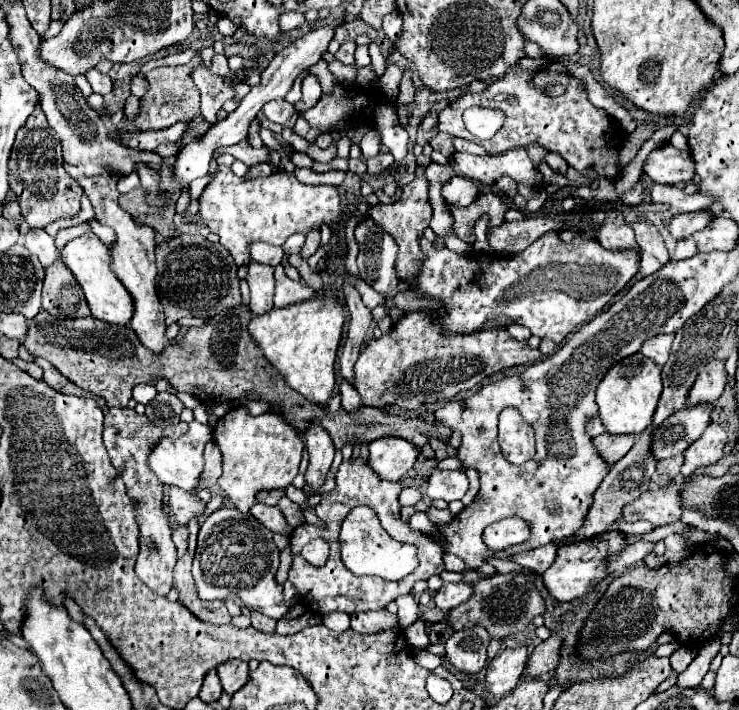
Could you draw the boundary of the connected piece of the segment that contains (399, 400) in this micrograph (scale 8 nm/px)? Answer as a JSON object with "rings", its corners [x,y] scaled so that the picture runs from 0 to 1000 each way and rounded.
{"rings":[[[552,439],[530,459],[528,470],[503,479],[487,499],[479,513],[479,546],[495,572],[520,575],[536,566],[536,572],[558,577],[568,569],[604,563],[636,549],[674,521],[720,513],[731,504],[731,493],[720,493],[712,482],[690,476],[679,462],[641,468],[636,473],[604,473],[579,442]]]}

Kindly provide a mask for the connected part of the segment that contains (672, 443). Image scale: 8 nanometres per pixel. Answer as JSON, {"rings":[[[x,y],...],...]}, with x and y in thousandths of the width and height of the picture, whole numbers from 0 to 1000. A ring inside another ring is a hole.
{"rings":[[[945,569],[904,586],[896,597],[890,597],[890,603],[885,603],[880,639],[888,648],[923,639],[939,620],[950,614],[953,603],[961,597],[961,580],[963,569]]]}

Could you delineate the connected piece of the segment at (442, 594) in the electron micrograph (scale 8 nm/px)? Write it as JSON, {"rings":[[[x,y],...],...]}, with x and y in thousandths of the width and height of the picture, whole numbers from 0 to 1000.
{"rings":[[[601,820],[598,828],[587,837],[587,851],[595,859],[612,859],[614,854],[631,848],[639,837],[639,828],[631,820]]]}

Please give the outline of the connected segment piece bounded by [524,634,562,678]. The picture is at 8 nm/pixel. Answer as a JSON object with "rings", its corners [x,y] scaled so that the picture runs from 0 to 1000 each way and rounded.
{"rings":[[[747,893],[742,901],[736,901],[733,907],[728,907],[717,918],[709,952],[712,955],[725,955],[725,952],[733,952],[733,949],[744,946],[752,938],[752,932],[755,932],[758,907],[760,907],[760,901],[758,901],[755,893]]]}

